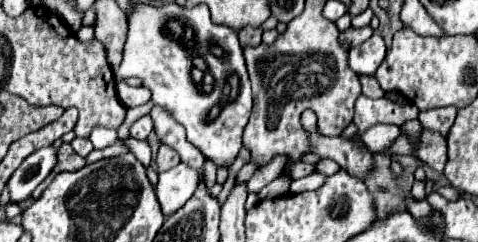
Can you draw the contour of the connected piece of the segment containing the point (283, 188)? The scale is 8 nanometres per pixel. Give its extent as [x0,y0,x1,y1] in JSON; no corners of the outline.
[258,176,292,203]

